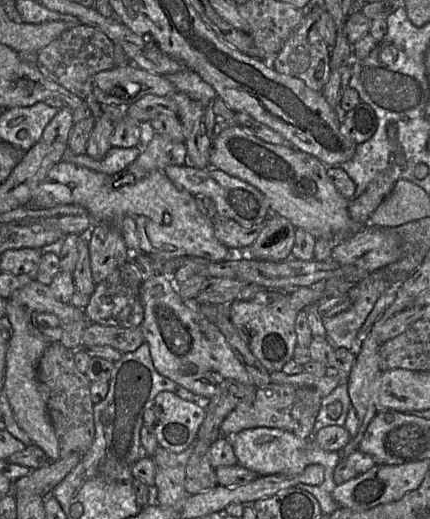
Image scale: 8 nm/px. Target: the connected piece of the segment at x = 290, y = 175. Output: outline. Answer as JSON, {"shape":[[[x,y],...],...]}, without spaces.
{"shape":[[[240,126],[223,130],[212,142],[210,166],[237,177],[260,190],[269,202],[270,214],[279,214],[287,218],[295,228],[303,228],[315,239],[323,238],[339,244],[356,233],[367,224],[355,222],[349,215],[349,199],[342,196],[326,174],[326,166],[316,157],[300,151],[292,146],[268,143],[244,131]]]}

